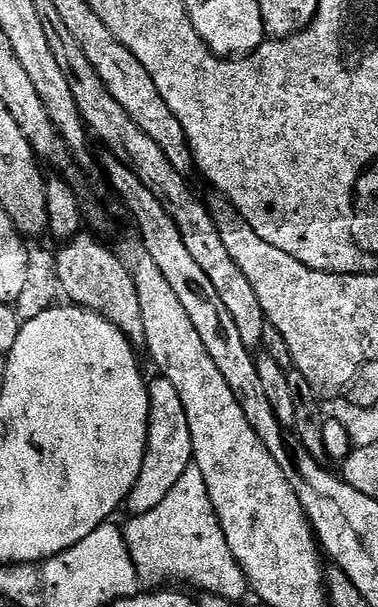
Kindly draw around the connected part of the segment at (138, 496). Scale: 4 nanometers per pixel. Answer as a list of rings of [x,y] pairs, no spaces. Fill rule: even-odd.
[[[163,376],[153,377],[150,382],[150,396],[152,397],[152,407],[150,408],[150,421],[153,426],[150,428],[150,464],[140,474],[140,480],[135,490],[128,496],[126,503],[127,509],[132,509],[133,515],[145,514],[151,506],[156,506],[164,499],[164,495],[170,492],[170,488],[174,488],[174,484],[178,484],[178,480],[183,474],[189,473],[190,467],[193,465],[192,456],[192,437],[190,436],[190,428],[186,420],[186,412],[182,400],[178,396],[178,392],[174,388],[174,384],[170,384],[170,380]]]

